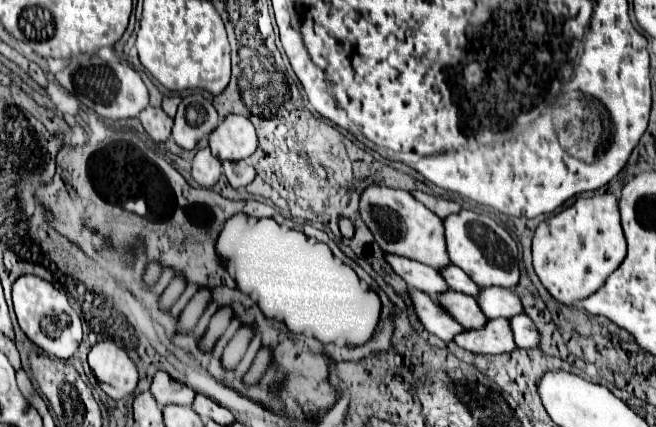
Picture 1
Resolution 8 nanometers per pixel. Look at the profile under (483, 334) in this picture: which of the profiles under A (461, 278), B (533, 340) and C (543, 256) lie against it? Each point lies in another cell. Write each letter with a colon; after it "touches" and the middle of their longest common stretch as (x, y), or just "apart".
A: apart
B: touches (513, 333)
C: apart

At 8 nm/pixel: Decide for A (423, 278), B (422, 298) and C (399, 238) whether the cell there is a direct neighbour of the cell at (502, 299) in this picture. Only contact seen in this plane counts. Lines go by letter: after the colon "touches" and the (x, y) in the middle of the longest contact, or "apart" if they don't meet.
A: apart
B: apart
C: apart

